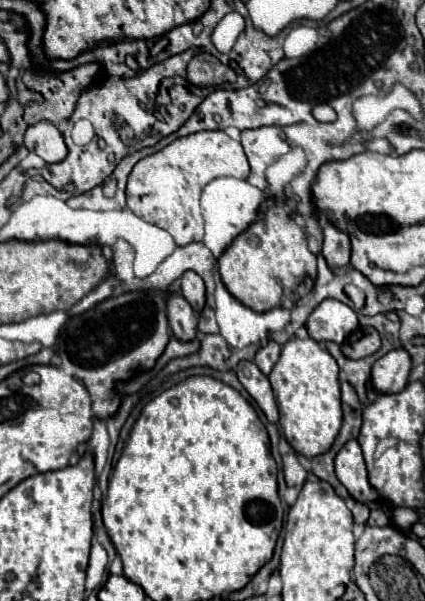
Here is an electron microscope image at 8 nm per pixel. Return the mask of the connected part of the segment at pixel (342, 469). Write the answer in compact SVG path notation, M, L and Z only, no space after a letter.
M355 439L347 441L341 451L335 457L335 475L337 479L353 493L355 501L361 501L369 505L371 509L377 507L377 491L369 485L365 459L361 453L361 447Z

